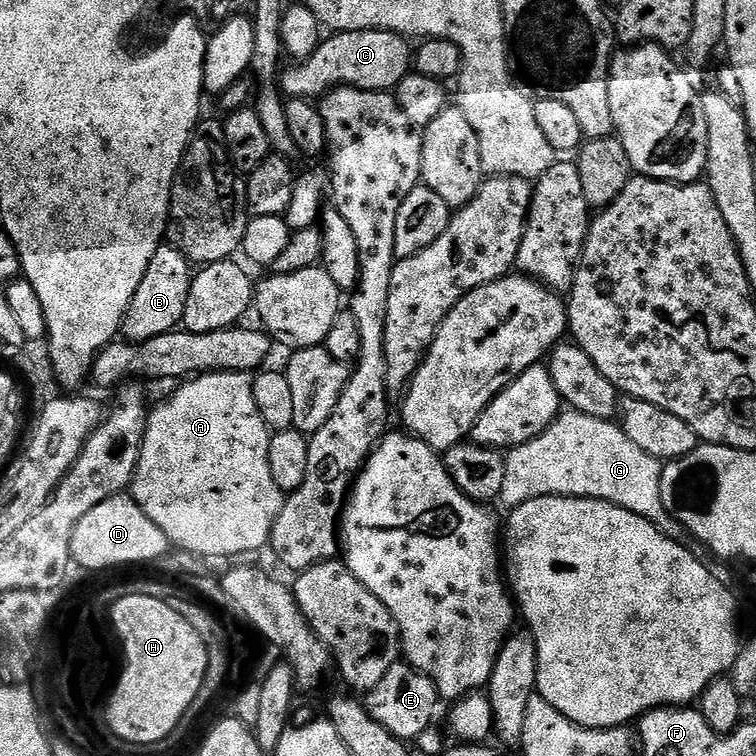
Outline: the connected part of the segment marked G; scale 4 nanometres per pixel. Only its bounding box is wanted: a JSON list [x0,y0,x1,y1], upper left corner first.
[498,411,705,555]

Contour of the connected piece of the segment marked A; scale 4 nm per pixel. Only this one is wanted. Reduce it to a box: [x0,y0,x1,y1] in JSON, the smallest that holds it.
[130,372,286,558]

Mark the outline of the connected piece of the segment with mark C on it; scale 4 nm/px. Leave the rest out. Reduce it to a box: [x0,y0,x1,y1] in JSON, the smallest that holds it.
[278,28,414,100]

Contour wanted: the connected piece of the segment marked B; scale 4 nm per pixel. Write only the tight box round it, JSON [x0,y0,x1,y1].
[122,242,193,344]

